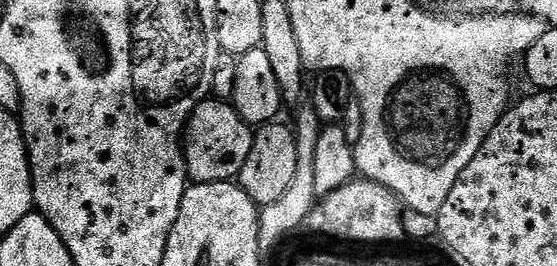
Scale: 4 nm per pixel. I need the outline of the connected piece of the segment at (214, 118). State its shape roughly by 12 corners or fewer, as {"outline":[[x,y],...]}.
{"outline":[[203,100],[182,140],[197,184],[235,181],[253,129],[231,103]]}

